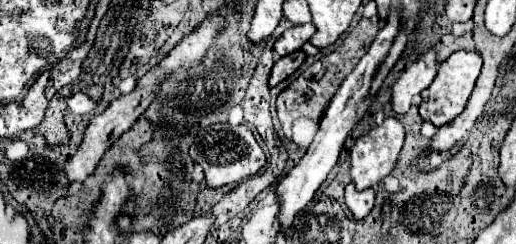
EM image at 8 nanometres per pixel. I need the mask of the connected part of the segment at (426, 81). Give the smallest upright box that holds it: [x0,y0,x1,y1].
[391,51,439,113]

